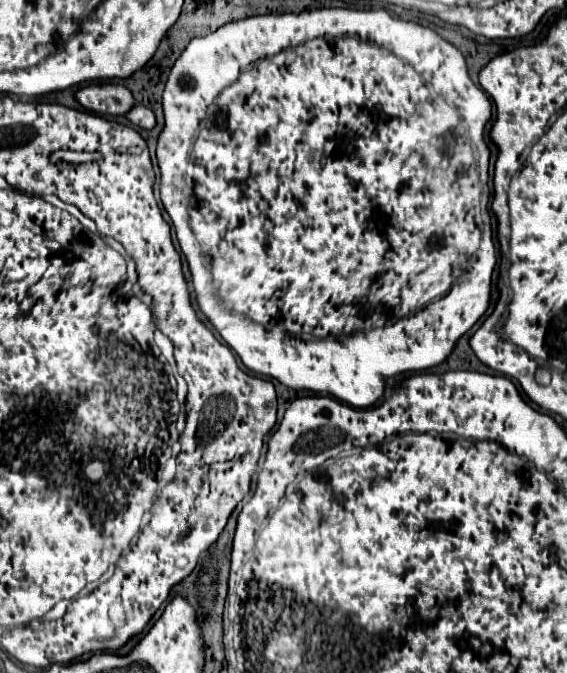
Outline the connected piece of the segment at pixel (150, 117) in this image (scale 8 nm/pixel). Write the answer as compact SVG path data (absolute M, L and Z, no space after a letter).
M134 104L128 112L126 112L126 118L132 122L132 124L136 124L136 126L140 126L140 128L154 128L154 124L156 124L156 118L154 118L154 112L150 110L150 108L146 108L146 106L142 106L142 104Z

